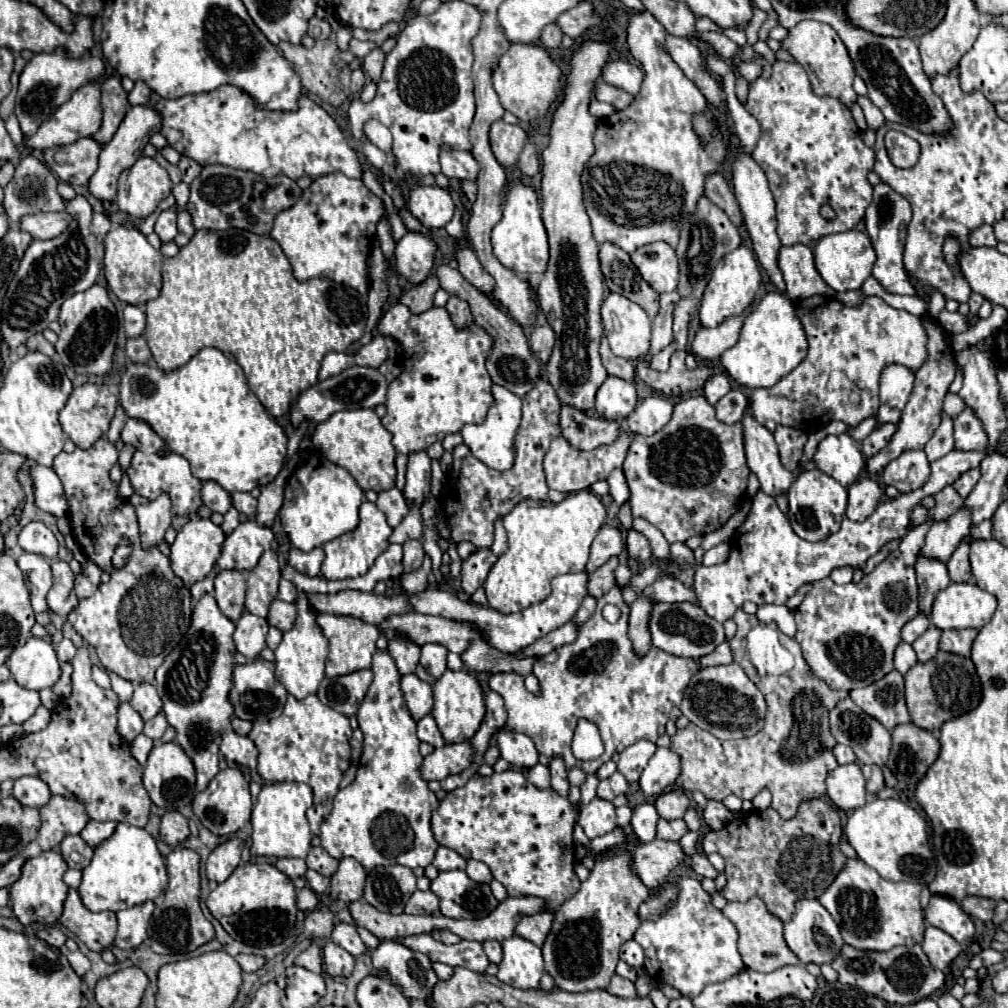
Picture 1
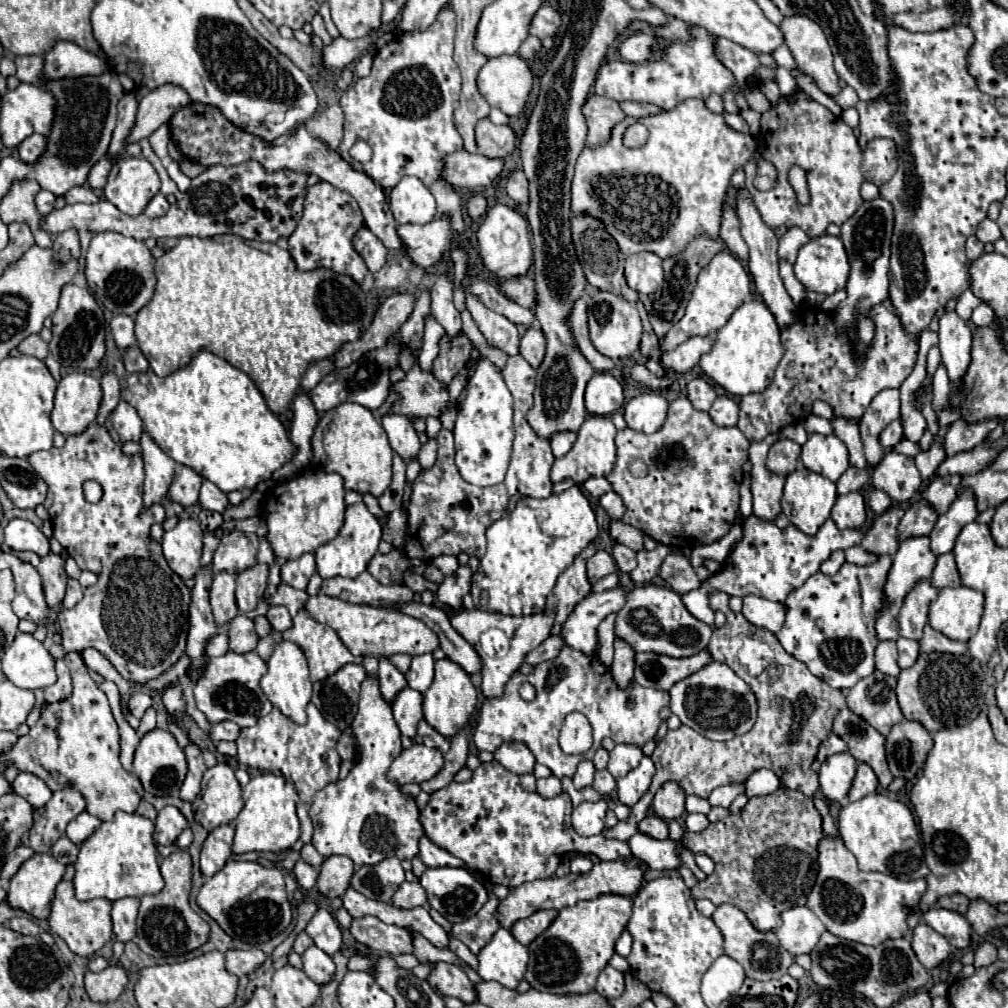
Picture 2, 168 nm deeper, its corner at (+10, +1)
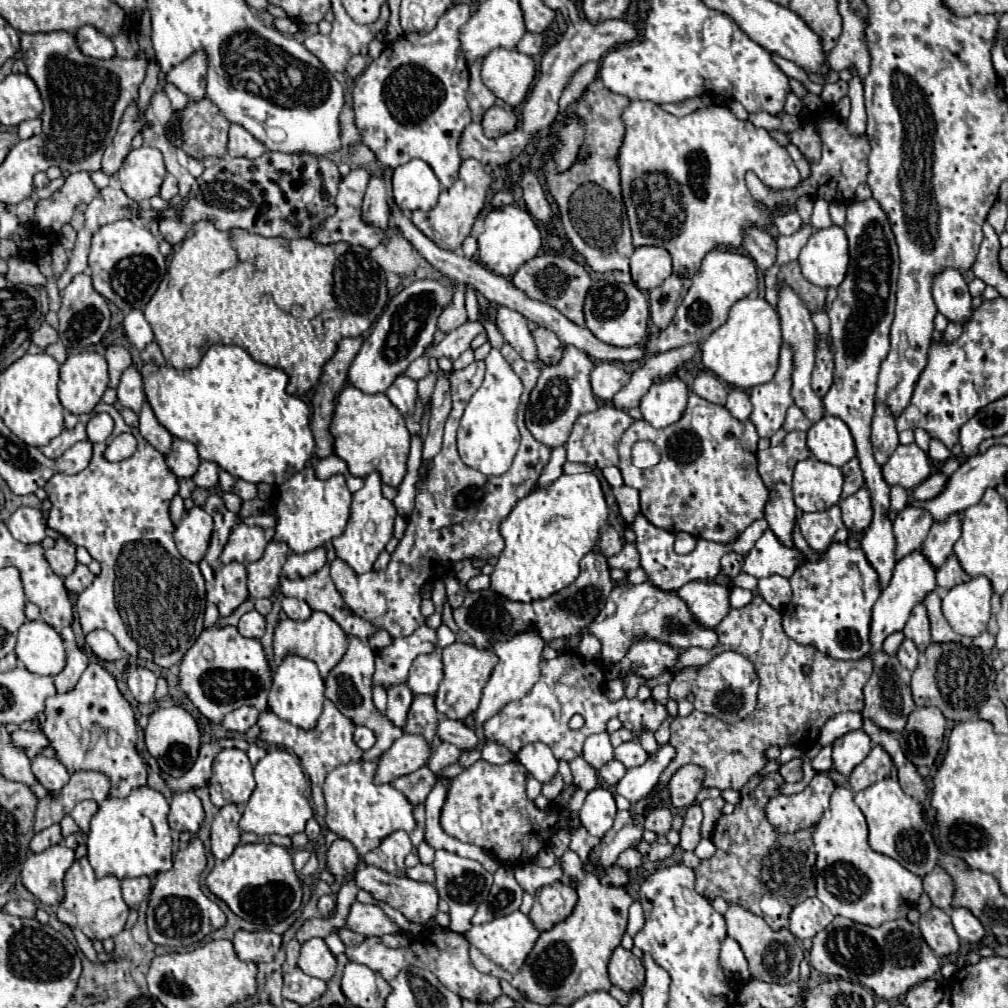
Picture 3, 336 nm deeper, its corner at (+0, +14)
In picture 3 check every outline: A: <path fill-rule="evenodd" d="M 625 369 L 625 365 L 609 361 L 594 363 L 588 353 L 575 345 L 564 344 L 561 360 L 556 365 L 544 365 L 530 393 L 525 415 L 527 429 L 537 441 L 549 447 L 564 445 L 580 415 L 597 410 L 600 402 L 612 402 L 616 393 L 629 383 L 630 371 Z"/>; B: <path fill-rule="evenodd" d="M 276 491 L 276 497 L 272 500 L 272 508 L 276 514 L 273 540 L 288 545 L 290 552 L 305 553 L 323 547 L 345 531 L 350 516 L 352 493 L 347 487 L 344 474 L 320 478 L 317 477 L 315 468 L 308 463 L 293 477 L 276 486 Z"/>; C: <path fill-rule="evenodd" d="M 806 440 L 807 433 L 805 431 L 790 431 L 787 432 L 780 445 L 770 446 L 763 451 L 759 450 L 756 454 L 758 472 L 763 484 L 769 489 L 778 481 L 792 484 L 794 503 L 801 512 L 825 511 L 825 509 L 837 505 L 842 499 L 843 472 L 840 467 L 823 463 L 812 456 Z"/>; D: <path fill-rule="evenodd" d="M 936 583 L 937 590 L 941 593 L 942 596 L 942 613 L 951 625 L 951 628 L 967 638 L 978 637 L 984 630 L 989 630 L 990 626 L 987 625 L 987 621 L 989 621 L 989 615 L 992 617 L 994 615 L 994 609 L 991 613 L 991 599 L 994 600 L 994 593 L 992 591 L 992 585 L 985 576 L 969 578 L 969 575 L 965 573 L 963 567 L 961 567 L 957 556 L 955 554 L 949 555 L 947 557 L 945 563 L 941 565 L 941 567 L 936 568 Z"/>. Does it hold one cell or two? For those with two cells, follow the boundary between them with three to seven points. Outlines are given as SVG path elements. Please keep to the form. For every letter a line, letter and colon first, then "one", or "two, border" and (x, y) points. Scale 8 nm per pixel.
A: two, border (595, 363), (589, 375), (589, 382), (592, 392), (599, 402)
B: one
C: two, border (811, 456), (799, 460), (794, 465), (791, 477), (792, 483)
D: two, border (970, 579), (965, 582), (959, 582), (941, 593)

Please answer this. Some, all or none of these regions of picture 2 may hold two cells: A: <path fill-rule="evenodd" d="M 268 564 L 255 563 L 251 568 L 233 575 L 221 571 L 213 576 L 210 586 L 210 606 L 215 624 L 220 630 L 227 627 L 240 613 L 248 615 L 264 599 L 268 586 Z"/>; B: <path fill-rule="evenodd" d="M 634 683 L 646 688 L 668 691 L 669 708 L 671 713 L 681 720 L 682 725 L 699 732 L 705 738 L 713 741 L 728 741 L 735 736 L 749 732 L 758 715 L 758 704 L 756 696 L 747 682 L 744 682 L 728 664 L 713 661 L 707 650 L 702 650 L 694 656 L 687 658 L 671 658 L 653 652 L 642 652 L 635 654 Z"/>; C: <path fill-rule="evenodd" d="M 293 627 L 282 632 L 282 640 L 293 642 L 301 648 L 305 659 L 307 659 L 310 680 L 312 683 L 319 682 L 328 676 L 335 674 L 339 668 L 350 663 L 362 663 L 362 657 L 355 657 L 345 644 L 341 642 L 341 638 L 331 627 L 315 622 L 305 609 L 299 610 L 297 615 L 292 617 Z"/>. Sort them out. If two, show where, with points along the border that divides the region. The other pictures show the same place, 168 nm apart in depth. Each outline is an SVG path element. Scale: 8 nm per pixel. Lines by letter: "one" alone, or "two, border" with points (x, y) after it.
A: two, border (236, 575), (235, 601), (240, 612)
B: two, border (712, 661), (679, 679), (667, 690)
C: one

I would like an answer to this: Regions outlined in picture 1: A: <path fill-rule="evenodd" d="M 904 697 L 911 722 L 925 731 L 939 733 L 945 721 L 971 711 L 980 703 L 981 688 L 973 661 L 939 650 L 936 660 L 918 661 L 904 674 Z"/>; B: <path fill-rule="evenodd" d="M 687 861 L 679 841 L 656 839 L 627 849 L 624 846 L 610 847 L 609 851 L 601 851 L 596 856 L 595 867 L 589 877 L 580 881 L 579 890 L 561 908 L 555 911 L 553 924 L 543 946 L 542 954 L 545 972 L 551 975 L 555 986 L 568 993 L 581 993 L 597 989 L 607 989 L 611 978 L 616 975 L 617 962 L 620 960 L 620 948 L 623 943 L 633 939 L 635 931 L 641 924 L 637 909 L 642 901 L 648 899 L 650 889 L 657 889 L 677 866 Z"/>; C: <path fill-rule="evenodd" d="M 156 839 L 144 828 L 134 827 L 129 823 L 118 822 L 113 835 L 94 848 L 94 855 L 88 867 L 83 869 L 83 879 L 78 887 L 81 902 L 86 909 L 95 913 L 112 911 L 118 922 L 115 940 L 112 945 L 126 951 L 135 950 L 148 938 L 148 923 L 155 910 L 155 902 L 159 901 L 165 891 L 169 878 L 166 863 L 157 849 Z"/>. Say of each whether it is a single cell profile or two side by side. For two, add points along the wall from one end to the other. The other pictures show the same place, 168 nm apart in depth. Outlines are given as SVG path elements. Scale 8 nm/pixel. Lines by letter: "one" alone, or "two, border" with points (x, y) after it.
A: one
B: two, border (634, 848), (630, 857), (630, 865), (637, 877), (649, 890)
C: two, border (154, 902), (150, 900), (140, 902), (115, 913)

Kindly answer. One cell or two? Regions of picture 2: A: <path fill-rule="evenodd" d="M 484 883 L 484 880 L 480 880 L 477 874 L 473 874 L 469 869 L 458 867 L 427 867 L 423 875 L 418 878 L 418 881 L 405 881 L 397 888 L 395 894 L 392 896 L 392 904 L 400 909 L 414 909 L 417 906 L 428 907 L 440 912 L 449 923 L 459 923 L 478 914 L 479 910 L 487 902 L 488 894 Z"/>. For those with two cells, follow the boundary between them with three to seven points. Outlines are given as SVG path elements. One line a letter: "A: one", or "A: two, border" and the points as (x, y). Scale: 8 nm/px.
A: two, border (418, 881), (425, 891), (428, 906)

